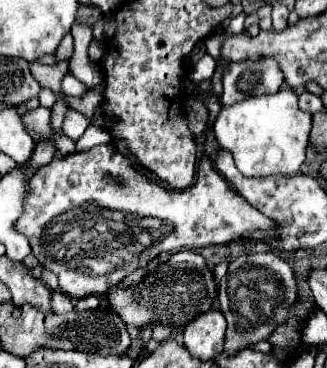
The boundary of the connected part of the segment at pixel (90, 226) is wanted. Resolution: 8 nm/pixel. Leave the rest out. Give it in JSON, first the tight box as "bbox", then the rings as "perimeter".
{"bbox":[16,145,272,299],"perimeter":[[[98,145],[90,151],[52,159],[48,165],[40,167],[30,181],[30,193],[16,223],[18,231],[28,237],[32,255],[58,277],[62,291],[76,299],[86,295],[104,295],[110,287],[118,285],[138,267],[146,267],[164,251],[228,243],[254,229],[266,231],[270,225],[272,221],[268,217],[248,205],[246,199],[226,183],[208,157],[202,157],[200,161],[196,185],[184,191],[170,191],[162,189],[162,185],[150,179],[144,171],[136,171],[132,161],[118,153],[114,145]]]}

